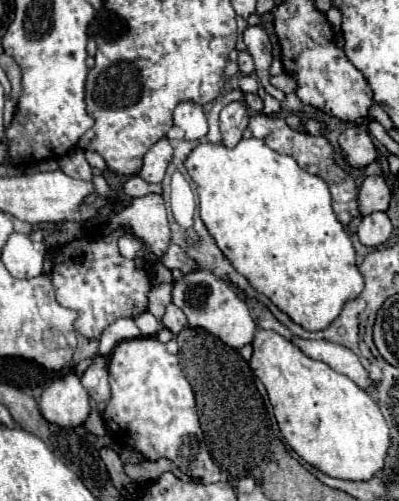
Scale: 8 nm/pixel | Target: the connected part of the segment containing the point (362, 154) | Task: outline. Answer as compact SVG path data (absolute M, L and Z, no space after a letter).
M350 126L346 128L340 138L340 148L346 154L346 160L352 166L368 166L376 160L376 146L372 136L364 126Z

